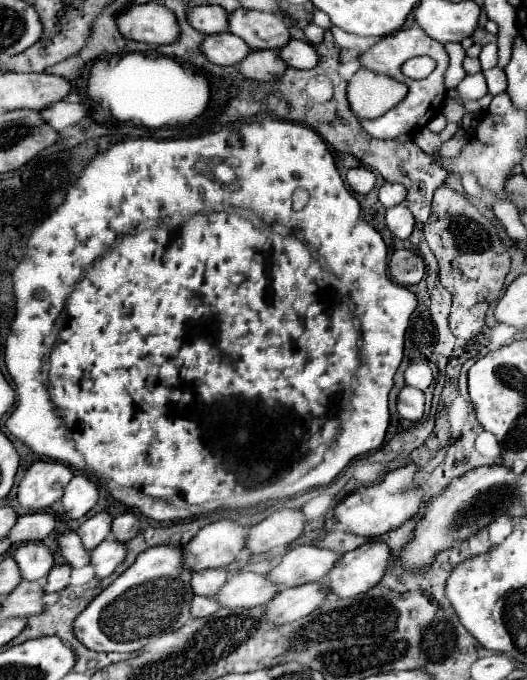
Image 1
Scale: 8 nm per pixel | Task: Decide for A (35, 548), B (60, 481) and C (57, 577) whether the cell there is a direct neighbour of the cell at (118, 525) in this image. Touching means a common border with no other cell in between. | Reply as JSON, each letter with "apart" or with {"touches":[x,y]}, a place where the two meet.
{"A":"apart","B":"apart","C":"apart"}

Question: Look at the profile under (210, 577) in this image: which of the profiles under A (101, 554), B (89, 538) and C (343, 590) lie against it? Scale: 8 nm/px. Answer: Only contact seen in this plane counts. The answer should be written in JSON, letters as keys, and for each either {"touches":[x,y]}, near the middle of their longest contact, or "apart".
{"A":"apart","B":"apart","C":"apart"}

